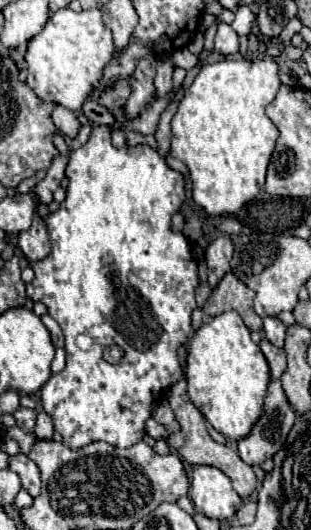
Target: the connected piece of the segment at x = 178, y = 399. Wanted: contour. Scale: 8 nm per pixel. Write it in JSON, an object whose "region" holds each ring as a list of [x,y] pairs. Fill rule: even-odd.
{"region":[[[182,378],[180,382],[176,382],[176,384],[170,388],[170,400],[168,400],[168,402],[170,402],[170,406],[172,406],[172,410],[174,410],[174,414],[176,414],[178,422],[180,422],[180,426],[182,426],[180,432],[174,432],[174,434],[168,436],[168,446],[174,448],[188,464],[208,464],[208,466],[214,466],[214,468],[222,470],[222,472],[232,480],[232,486],[234,486],[236,494],[238,494],[242,500],[250,498],[250,496],[254,494],[254,490],[256,490],[256,476],[254,476],[252,466],[244,464],[236,450],[232,450],[232,448],[224,446],[224,444],[218,444],[218,442],[214,442],[214,440],[210,438],[208,428],[206,428],[206,418],[202,416],[202,412],[200,412],[200,410],[190,402],[190,398],[188,398],[186,378]]]}

